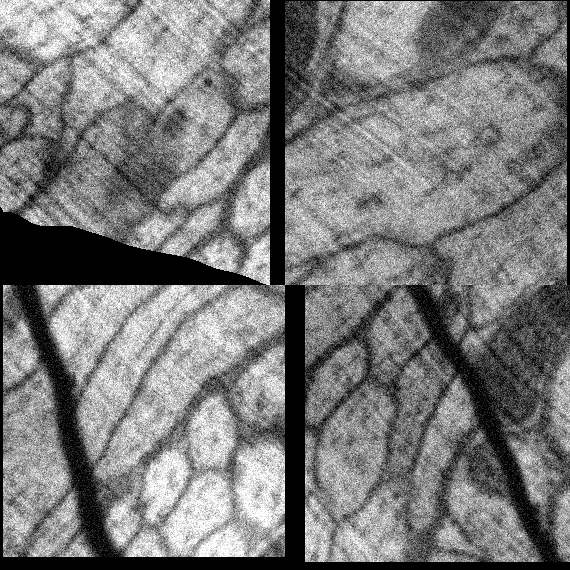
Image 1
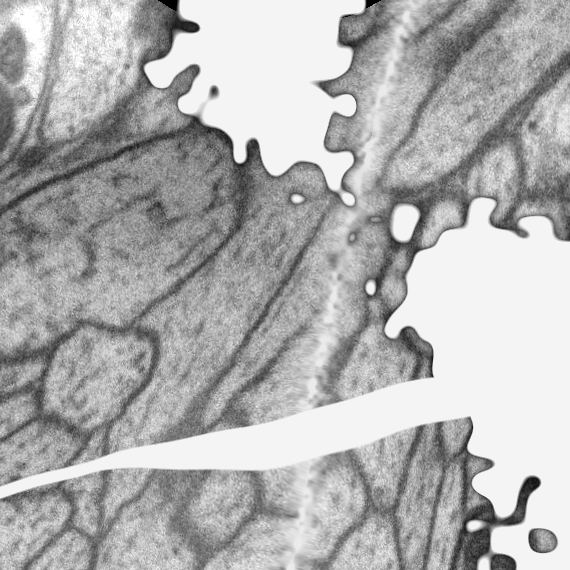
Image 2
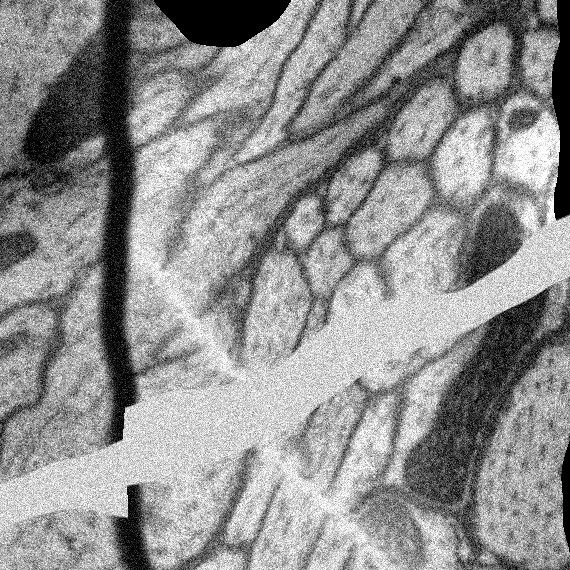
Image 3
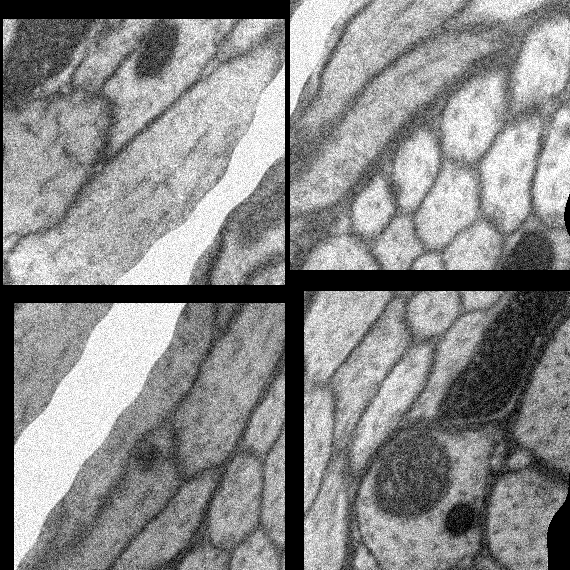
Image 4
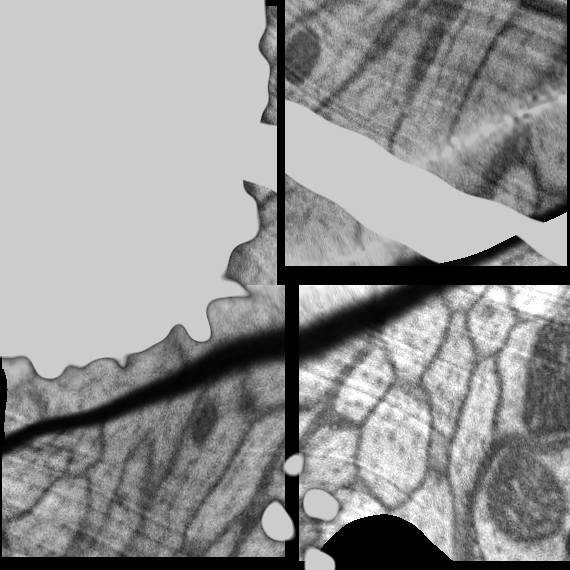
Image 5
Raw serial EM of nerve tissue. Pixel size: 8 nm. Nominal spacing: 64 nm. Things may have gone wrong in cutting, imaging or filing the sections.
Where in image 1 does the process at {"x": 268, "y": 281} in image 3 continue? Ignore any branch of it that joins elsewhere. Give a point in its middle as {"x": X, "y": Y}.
{"x": 412, "y": 317}

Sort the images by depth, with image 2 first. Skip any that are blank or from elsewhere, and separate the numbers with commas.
2, 1, 5, 4, 3

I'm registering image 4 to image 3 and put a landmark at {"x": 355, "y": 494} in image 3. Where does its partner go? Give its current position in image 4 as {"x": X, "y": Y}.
{"x": 385, "y": 428}

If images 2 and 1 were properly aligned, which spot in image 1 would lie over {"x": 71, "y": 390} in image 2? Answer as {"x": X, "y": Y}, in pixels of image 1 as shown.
{"x": 37, "y": 9}

